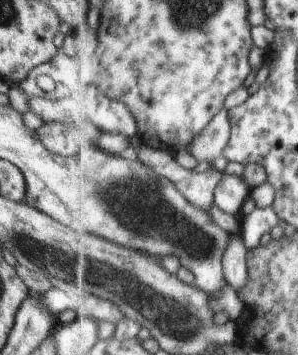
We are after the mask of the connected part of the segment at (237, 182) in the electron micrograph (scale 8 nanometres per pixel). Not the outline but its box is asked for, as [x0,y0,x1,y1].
[216,174,252,216]

